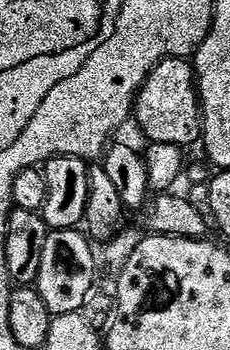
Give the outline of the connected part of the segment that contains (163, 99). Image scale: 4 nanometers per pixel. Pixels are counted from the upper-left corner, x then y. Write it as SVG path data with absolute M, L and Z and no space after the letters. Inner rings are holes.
M166 58L144 80L134 99L133 121L138 121L147 143L159 142L189 148L202 137L202 104L198 101L198 88L194 67L184 58Z

